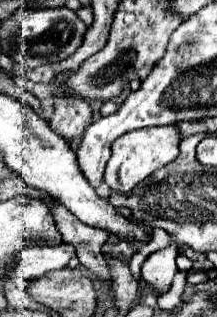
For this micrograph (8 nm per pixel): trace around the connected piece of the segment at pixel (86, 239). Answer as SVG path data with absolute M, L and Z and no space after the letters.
M41 197L45 203L51 203L51 215L57 225L57 229L63 235L63 241L73 245L77 249L77 259L83 267L87 267L93 275L101 277L107 285L111 283L111 269L107 265L107 259L101 253L101 245L109 239L109 233L105 229L93 229L91 225L85 225L73 213L63 207L59 201L51 197Z

